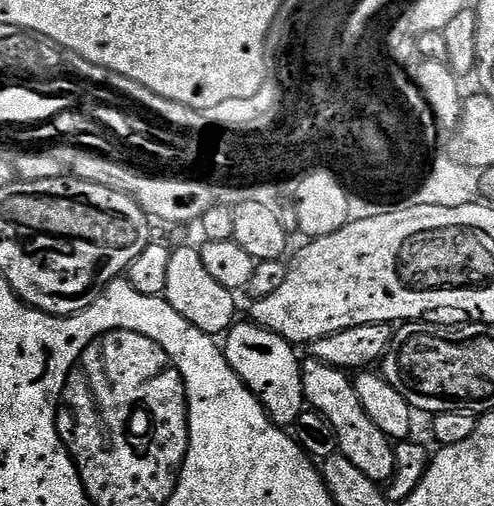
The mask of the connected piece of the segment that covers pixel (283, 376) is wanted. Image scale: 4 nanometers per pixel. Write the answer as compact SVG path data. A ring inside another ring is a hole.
M237 321L228 328L222 339L222 350L228 364L277 425L295 424L306 410L304 386L300 376L301 360L296 360L297 348L282 337L270 333L251 321Z

